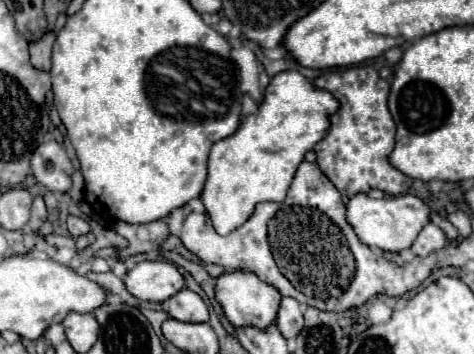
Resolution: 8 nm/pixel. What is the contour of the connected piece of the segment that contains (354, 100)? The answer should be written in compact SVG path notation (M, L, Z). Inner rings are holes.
M349 66L321 74L315 80L315 86L329 90L341 102L341 108L329 118L329 134L313 148L323 174L349 198L373 188L379 188L389 196L405 194L413 180L389 162L389 154L395 148L395 122L387 110L389 82L383 80L373 66Z

